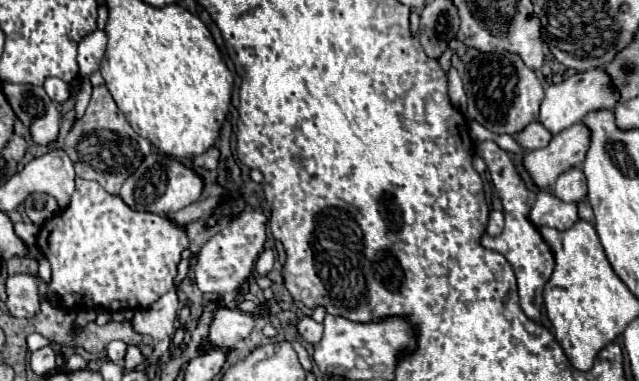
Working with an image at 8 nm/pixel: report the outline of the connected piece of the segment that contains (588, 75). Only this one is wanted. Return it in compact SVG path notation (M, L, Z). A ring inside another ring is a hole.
M589 69L583 73L575 73L567 81L545 89L545 99L541 103L539 121L551 133L559 133L561 129L567 129L575 123L575 115L577 115L577 121L581 121L593 109L613 109L619 103L619 99L621 95L613 85L611 75L605 69Z

